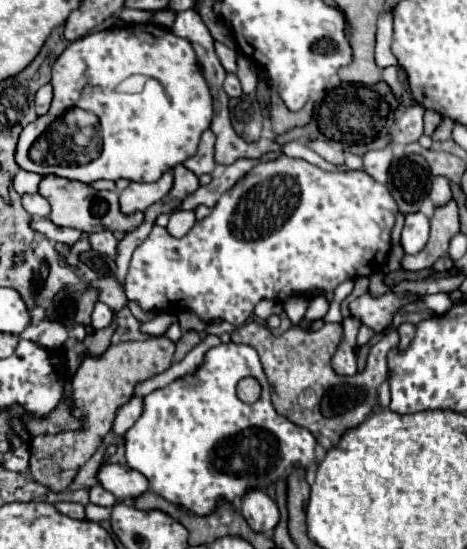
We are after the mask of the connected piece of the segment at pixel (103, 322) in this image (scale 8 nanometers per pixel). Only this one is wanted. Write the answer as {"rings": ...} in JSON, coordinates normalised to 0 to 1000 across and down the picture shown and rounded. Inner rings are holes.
{"rings":[[[221,550],[203,554],[203,565],[195,572],[195,594],[199,597],[229,597],[238,590],[238,565]]]}

